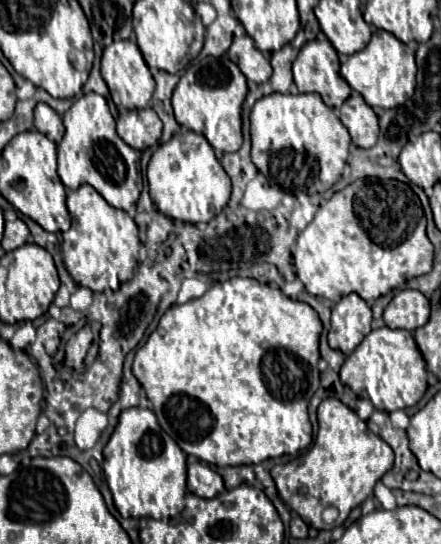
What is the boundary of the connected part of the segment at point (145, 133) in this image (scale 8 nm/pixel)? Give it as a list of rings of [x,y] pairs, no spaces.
[[[150,107],[122,113],[116,125],[118,125],[118,135],[138,151],[146,147],[154,147],[162,133],[160,117]]]

